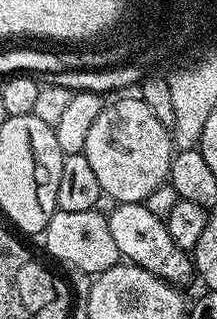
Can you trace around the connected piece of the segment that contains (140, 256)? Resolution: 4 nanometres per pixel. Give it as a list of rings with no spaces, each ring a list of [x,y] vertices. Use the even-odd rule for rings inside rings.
[[[145,203],[116,204],[113,209],[107,215],[108,225],[114,244],[123,259],[179,288],[193,280],[194,265],[191,255],[182,250],[174,242],[174,238],[170,237],[167,223],[161,217],[156,216]]]

